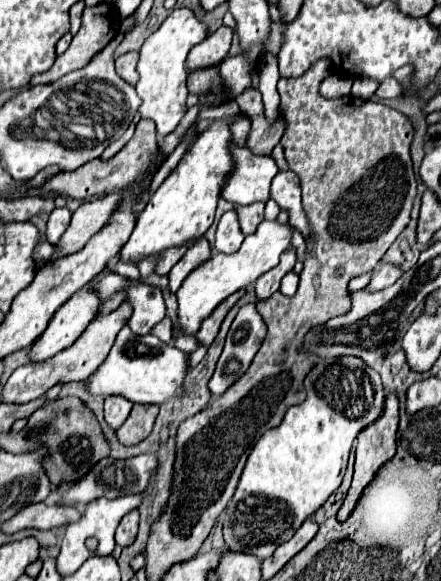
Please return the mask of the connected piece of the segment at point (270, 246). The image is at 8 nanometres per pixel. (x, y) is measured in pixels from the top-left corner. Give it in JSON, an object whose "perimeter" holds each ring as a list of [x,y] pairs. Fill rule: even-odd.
{"perimeter":[[[264,220],[254,234],[248,234],[244,244],[234,254],[214,254],[206,262],[202,262],[198,268],[194,268],[180,290],[176,292],[178,298],[178,326],[182,334],[196,336],[202,322],[214,312],[214,308],[234,294],[236,290],[246,288],[248,284],[256,282],[264,272],[274,268],[280,260],[280,254],[290,246],[292,228],[290,224],[278,224]]]}

